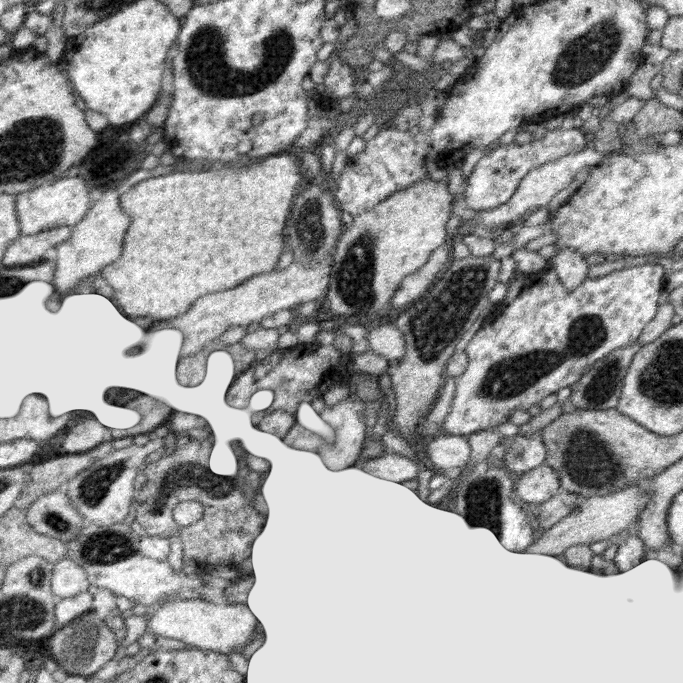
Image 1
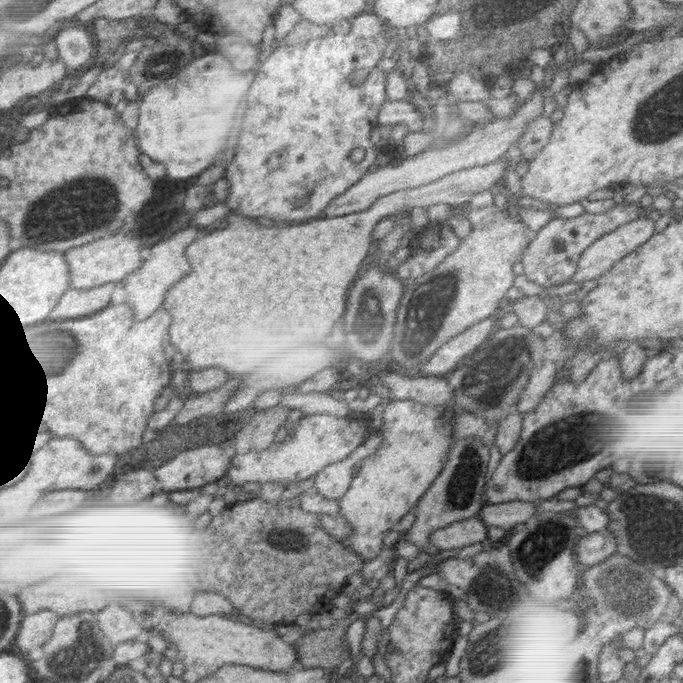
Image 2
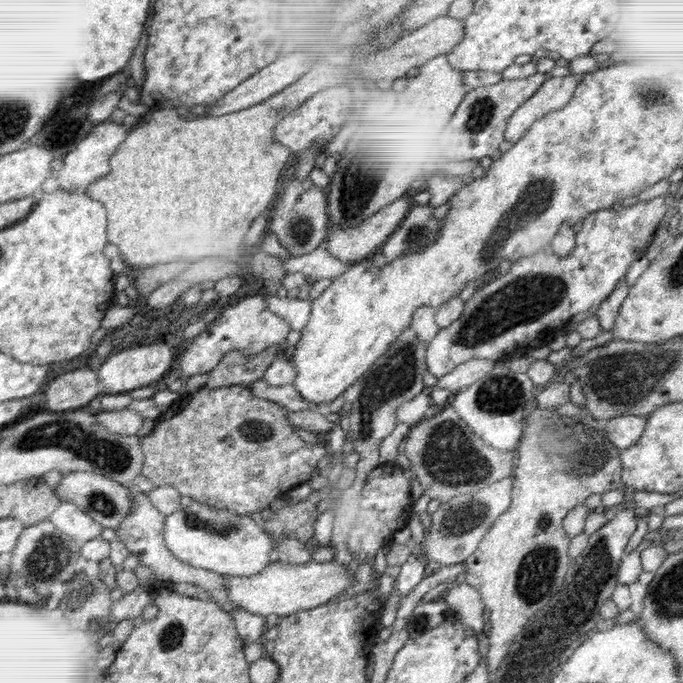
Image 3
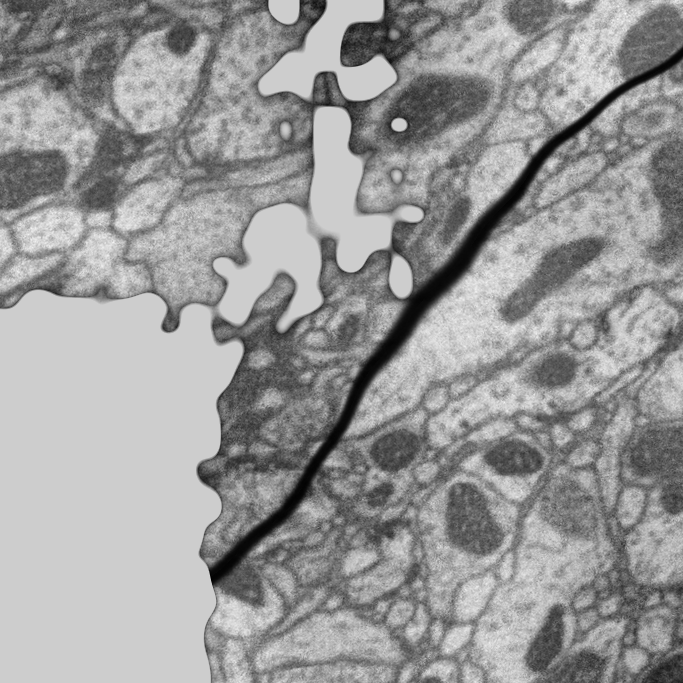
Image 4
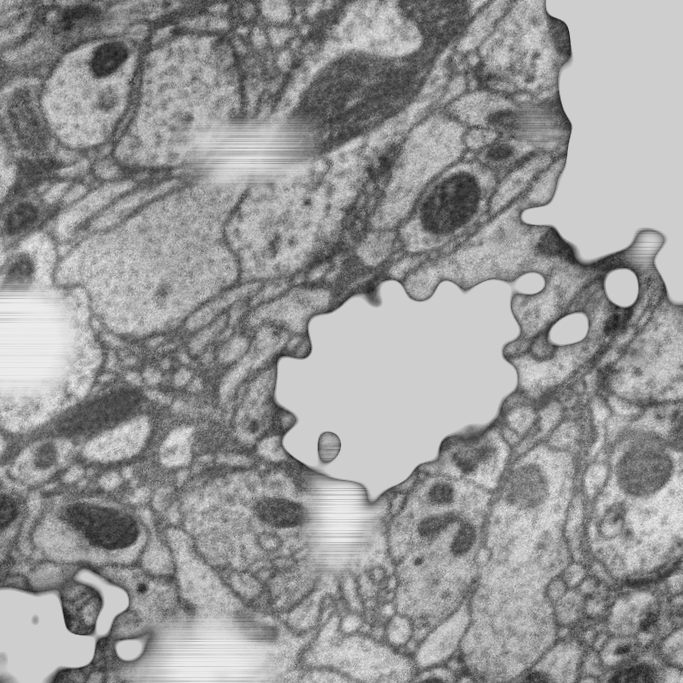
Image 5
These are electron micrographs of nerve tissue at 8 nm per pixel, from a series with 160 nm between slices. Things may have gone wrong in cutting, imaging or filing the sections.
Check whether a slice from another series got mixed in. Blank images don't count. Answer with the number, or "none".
none

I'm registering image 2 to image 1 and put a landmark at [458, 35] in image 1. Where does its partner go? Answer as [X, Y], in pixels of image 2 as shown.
[524, 100]

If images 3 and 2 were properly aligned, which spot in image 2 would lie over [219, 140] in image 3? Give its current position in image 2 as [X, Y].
[297, 250]

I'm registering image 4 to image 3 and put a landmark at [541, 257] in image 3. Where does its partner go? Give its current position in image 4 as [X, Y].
[562, 329]

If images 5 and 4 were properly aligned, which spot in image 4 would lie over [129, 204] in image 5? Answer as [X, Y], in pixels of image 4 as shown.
[198, 192]

